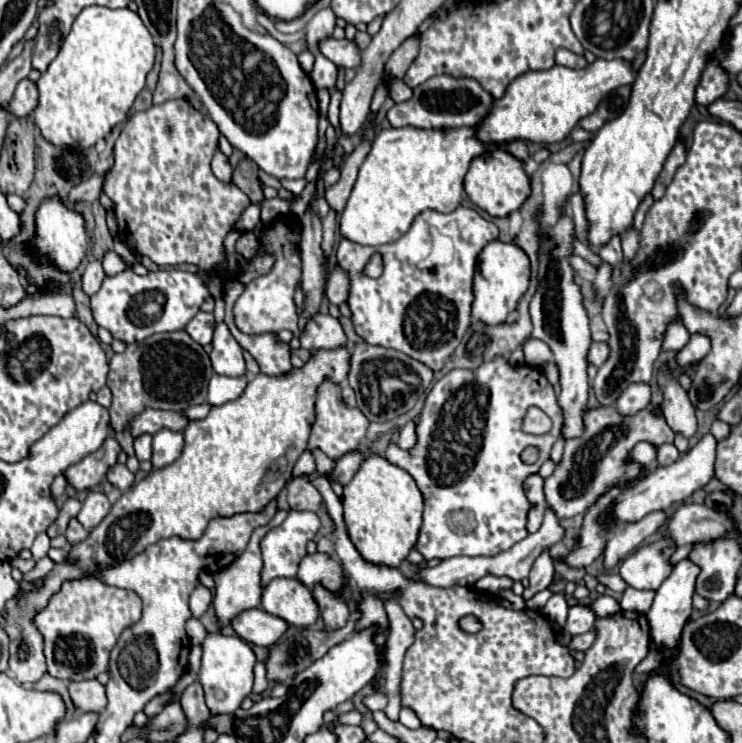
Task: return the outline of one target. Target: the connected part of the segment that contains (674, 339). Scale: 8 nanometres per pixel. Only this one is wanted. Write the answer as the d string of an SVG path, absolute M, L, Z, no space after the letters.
M671 322L671 326L667 326L663 350L681 350L687 344L687 338L691 338L687 328L681 322Z

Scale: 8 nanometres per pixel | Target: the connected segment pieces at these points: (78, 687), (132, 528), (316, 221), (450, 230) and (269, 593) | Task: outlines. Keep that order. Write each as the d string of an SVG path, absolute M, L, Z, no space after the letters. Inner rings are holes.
M85 680L85 682L69 682L67 684L75 712L85 714L85 712L101 712L107 704L105 698L105 688L97 680Z
M339 346L339 350L313 350L311 358L301 368L291 368L287 374L277 374L277 376L257 374L247 384L245 392L237 400L227 402L223 406L213 406L211 412L203 420L191 420L187 428L183 430L185 446L183 446L181 456L173 464L161 470L153 470L145 480L141 480L139 484L133 484L127 492L123 492L123 496L113 504L111 512L103 518L103 522L91 530L89 538L69 548L69 556L77 560L75 566L55 564L55 568L47 574L45 586L39 592L23 594L21 600L11 598L7 602L5 632L9 634L9 640L11 640L9 670L13 678L19 684L31 686L47 672L47 664L43 656L43 638L31 620L43 606L47 606L49 596L61 588L63 580L81 578L85 572L95 574L95 564L117 564L127 558L133 558L135 554L143 552L145 546L155 544L161 538L181 536L181 538L195 540L203 534L211 518L231 516L237 512L259 512L271 498L275 498L281 492L281 488L287 484L287 480L291 478L291 470L297 458L307 448L311 426L315 422L315 394L319 386L325 380L341 384L347 378L349 360L351 360L351 354L347 346Z
M311 202L303 214L301 222L301 280L303 280L303 292L305 292L305 308L299 318L299 326L303 328L307 318L319 312L321 296L323 296L323 284L327 276L327 268L323 264L323 252L321 252L321 218L313 212Z
M459 206L449 214L427 210L419 214L409 232L397 242L381 246L361 246L341 240L337 266L349 274L349 310L355 332L373 346L399 350L439 372L459 346L471 324L471 298L477 258L495 240L497 226L473 208ZM373 254L383 258L383 274L369 278L363 274Z
M275 578L263 590L261 606L265 612L283 618L285 622L307 628L319 618L319 606L307 586L297 578Z

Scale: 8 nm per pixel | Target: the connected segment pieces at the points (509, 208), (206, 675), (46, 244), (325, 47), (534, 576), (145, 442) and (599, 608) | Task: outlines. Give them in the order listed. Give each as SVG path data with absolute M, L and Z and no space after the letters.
M497 148L483 152L471 160L469 172L465 176L465 192L469 200L489 216L507 216L517 210L529 196L529 176L525 174L521 160L517 160L507 150Z
M213 632L203 642L203 662L199 672L199 682L205 690L205 702L211 714L227 714L241 706L243 698L251 692L253 686L253 666L255 654L251 646L239 636L229 636L221 632Z
M53 196L41 204L35 222L37 222L37 250L43 254L41 260L49 258L65 272L75 270L79 266L79 262L83 260L83 256L87 252L87 244L89 244L81 214L77 214L75 210L69 210L65 204L61 204L61 200L57 196Z
M325 40L319 44L323 56L345 68L359 68L359 46L355 40Z
M543 550L543 554L539 554L539 558L535 560L533 568L531 568L531 574L529 574L529 588L525 588L523 592L523 598L531 598L533 594L545 590L549 584L551 584L551 578L553 578L555 570L553 570L553 558L549 554L549 550Z
M141 434L139 438L135 438L133 448L139 460L149 460L151 458L151 434Z
M599 596L595 602L593 602L593 612L599 614L601 618L607 618L607 616L613 616L617 614L621 608L617 604L617 600L613 600L611 596Z

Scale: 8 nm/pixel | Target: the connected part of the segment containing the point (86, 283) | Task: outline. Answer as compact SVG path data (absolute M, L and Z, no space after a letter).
M91 260L83 272L83 290L91 296L99 290L101 282L105 278L105 272L103 272L103 264L99 260Z

